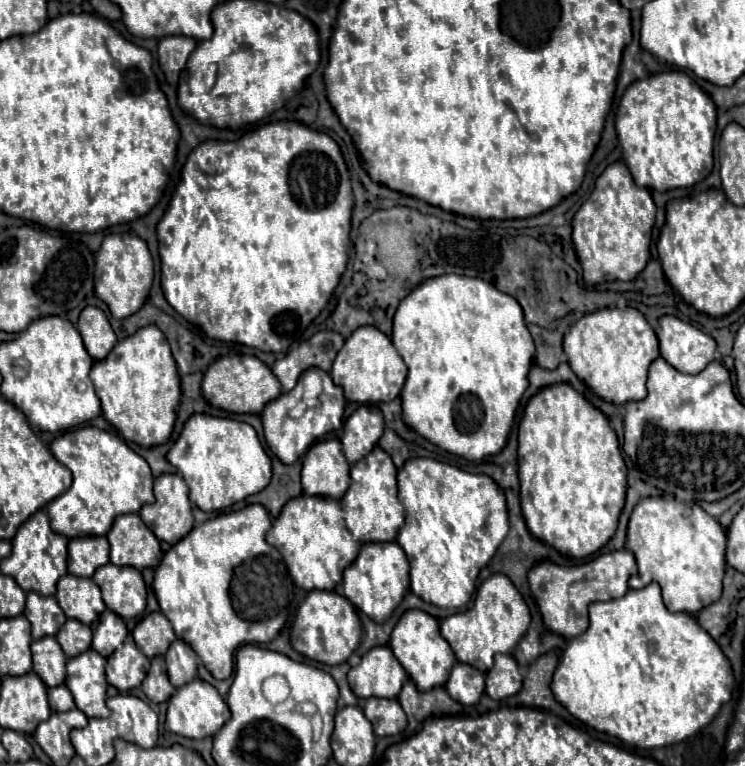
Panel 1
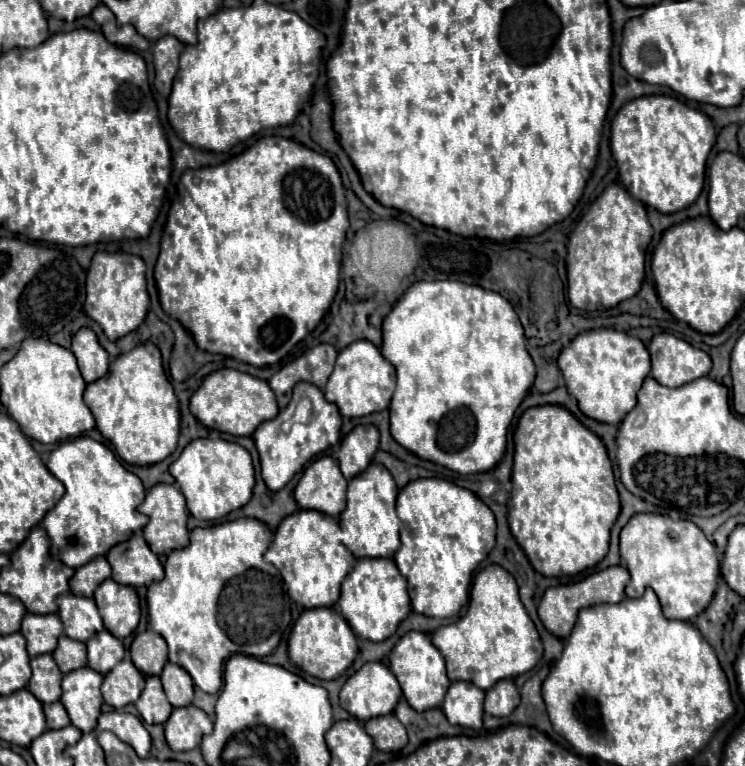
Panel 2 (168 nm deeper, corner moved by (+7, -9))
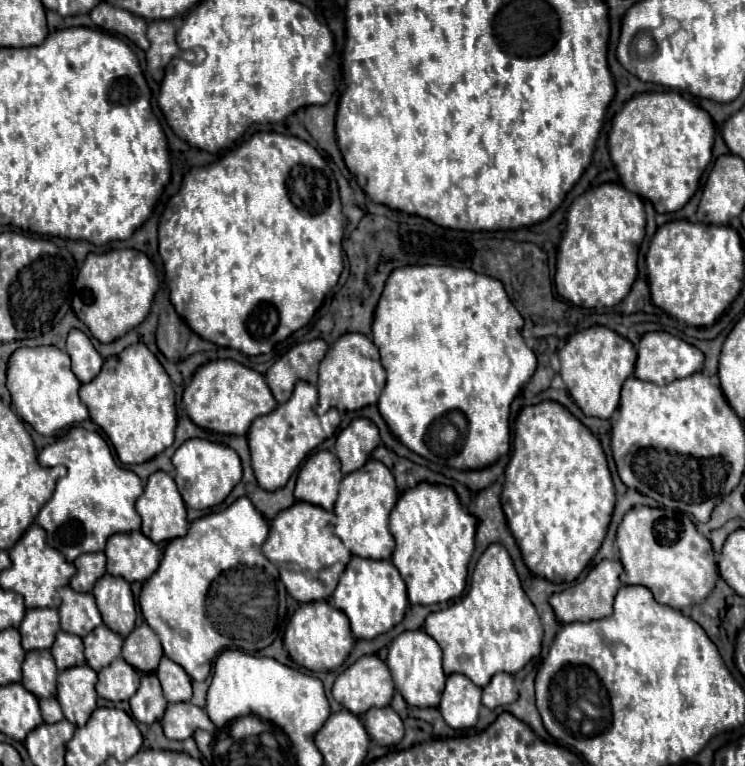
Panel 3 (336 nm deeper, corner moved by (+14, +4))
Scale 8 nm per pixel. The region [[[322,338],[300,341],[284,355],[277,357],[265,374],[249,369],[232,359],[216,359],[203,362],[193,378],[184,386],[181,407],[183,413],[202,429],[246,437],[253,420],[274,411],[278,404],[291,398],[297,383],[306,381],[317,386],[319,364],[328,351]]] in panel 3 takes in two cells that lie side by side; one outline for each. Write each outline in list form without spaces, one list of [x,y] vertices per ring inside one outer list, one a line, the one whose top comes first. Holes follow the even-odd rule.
[[[322,338],[300,341],[284,355],[277,357],[264,374],[267,386],[277,403],[291,398],[297,383],[306,381],[317,386],[319,364],[328,351]]]
[[[232,359],[205,361],[192,377],[184,386],[181,407],[185,409],[182,411],[195,425],[213,433],[246,437],[253,420],[274,411],[278,405],[264,374]]]

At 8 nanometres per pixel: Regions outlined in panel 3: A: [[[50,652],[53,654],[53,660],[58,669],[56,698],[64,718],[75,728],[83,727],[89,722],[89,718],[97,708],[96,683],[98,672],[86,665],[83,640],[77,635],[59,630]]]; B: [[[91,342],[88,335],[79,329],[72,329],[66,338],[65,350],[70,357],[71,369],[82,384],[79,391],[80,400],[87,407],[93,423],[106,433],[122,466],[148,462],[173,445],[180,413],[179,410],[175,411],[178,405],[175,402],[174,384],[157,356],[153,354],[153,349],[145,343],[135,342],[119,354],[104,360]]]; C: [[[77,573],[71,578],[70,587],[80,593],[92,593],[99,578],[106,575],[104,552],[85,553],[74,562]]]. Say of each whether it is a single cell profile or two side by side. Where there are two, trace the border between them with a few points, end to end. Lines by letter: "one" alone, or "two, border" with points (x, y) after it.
A: two, border (85, 665), (73, 666), (58, 672)
B: two, border (104, 360), (96, 376), (82, 384)
C: one

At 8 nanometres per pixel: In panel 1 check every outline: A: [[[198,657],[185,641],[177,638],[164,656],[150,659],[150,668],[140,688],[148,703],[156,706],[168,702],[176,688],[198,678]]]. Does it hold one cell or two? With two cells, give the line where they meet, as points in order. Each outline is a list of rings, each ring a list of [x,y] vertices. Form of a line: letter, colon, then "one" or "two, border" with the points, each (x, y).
A: two, border (164, 656), (163, 660), (167, 677), (176, 687)

